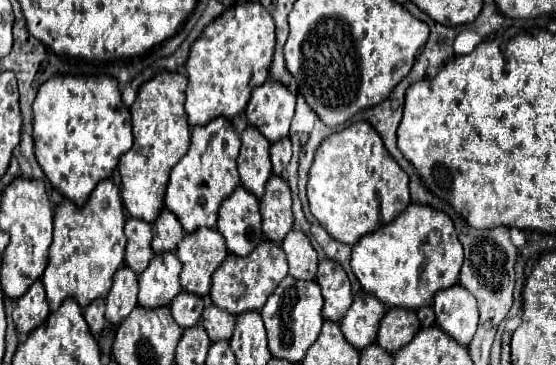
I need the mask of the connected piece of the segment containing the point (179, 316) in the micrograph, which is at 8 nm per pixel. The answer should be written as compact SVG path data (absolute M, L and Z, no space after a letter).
M180 292L170 304L170 312L180 328L196 326L202 316L202 310L204 310L204 300L190 292Z

